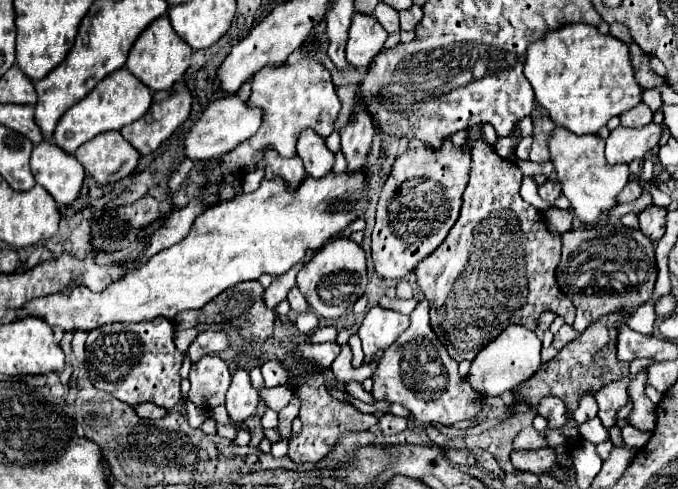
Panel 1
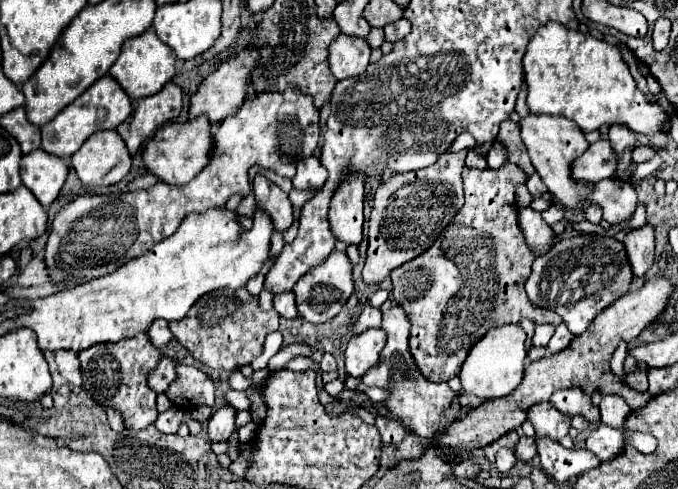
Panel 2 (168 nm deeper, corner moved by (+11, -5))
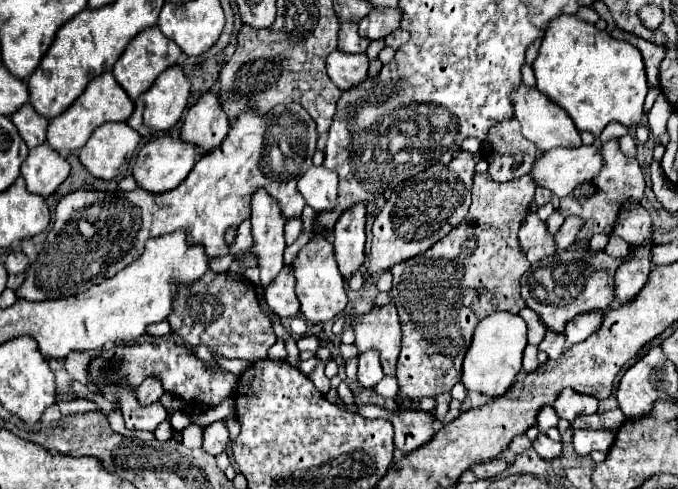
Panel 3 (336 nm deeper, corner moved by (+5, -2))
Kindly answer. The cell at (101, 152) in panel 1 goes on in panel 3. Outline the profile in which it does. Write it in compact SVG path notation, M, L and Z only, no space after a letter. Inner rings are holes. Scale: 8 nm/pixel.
M112 122L112 124L102 124L92 136L90 140L84 144L84 148L80 150L80 162L84 164L84 168L94 176L94 178L102 178L102 180L112 180L120 174L122 168L126 168L126 160L134 154L136 146L140 142L140 134L136 130L132 130L126 122Z

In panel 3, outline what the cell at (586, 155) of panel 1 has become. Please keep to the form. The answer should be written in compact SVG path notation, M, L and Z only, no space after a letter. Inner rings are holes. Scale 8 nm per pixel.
M520 86L518 92L514 94L512 98L514 102L514 118L520 122L522 126L522 136L526 140L530 140L532 144L536 144L536 148L544 154L552 148L560 148L560 146L566 146L566 148L572 148L572 146L582 146L582 138L580 138L580 132L576 128L576 124L568 118L568 114L558 106L558 104L552 104L544 94L540 94L536 88L526 88L526 86Z

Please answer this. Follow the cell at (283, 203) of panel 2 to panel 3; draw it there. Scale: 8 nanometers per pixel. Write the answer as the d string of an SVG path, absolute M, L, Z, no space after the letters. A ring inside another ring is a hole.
M258 188L252 196L252 234L254 252L260 260L260 282L268 286L284 266L284 224L280 204L264 190Z

